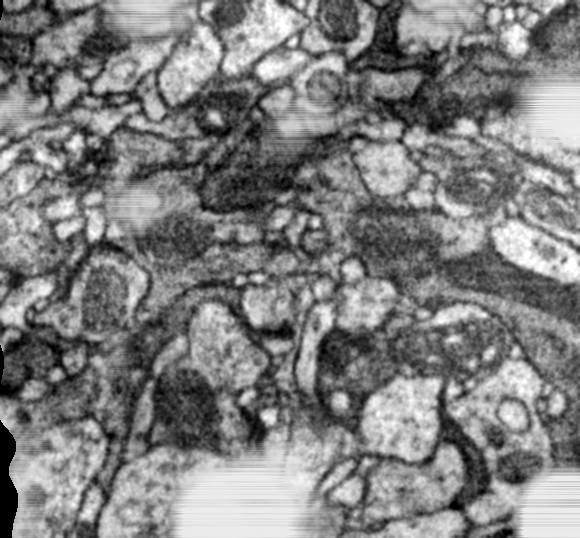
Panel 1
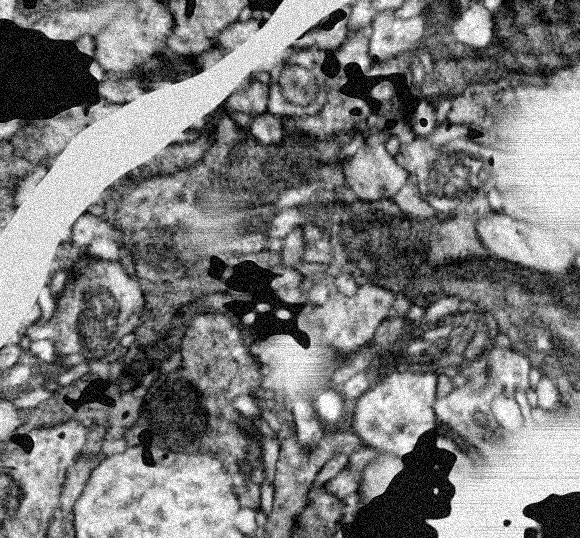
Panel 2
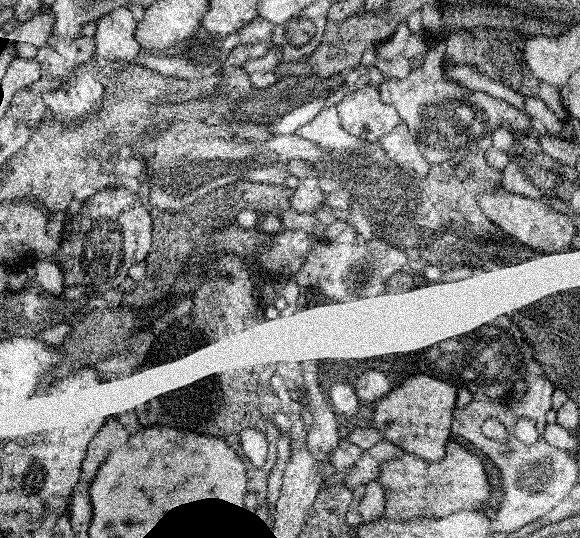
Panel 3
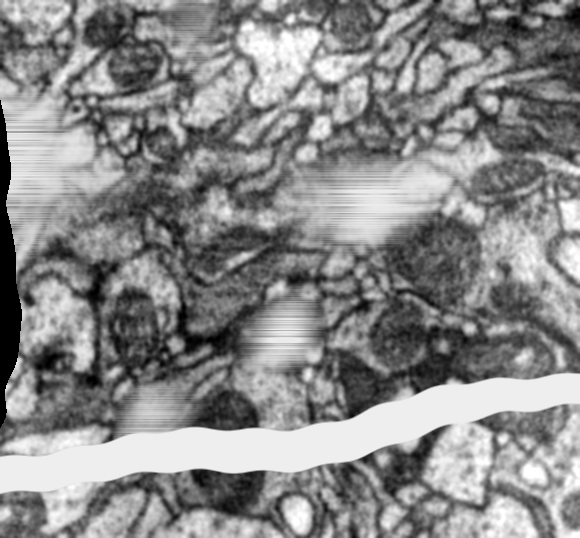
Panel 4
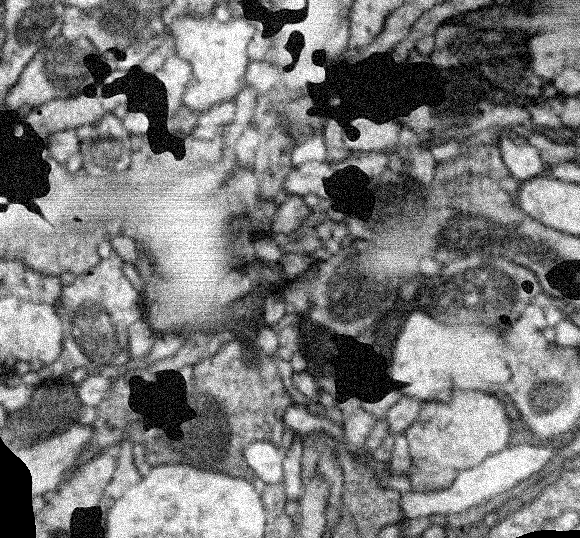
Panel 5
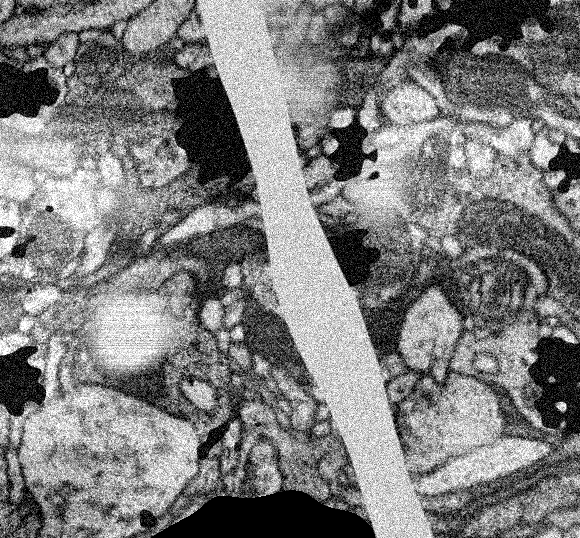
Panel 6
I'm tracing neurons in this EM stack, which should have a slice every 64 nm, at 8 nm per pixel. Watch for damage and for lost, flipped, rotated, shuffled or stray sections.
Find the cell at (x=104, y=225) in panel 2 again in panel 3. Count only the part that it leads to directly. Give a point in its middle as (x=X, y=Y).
(x=134, y=168)

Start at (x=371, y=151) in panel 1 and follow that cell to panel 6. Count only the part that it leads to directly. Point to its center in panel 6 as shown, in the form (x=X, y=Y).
(x=408, y=103)

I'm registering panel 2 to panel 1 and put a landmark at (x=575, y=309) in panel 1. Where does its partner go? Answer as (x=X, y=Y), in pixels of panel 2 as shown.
(x=552, y=291)

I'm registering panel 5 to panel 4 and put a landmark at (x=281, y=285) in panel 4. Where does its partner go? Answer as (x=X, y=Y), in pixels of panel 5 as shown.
(x=236, y=276)

